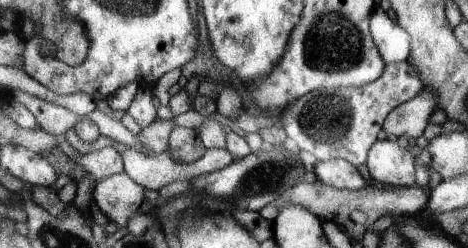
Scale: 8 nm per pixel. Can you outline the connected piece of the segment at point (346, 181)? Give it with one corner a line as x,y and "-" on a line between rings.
344,160
317,161
313,171
322,183
338,189
354,191
362,189
368,183
355,165

